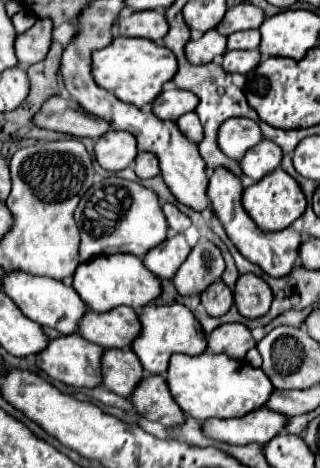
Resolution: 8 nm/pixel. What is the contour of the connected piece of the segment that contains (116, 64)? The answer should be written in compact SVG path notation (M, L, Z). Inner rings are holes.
M117 36L107 48L97 50L93 54L93 78L95 82L113 92L119 100L133 104L137 108L143 108L151 104L159 94L165 82L169 82L177 72L177 58L175 54L155 44L153 40L141 40L141 38L121 38Z

